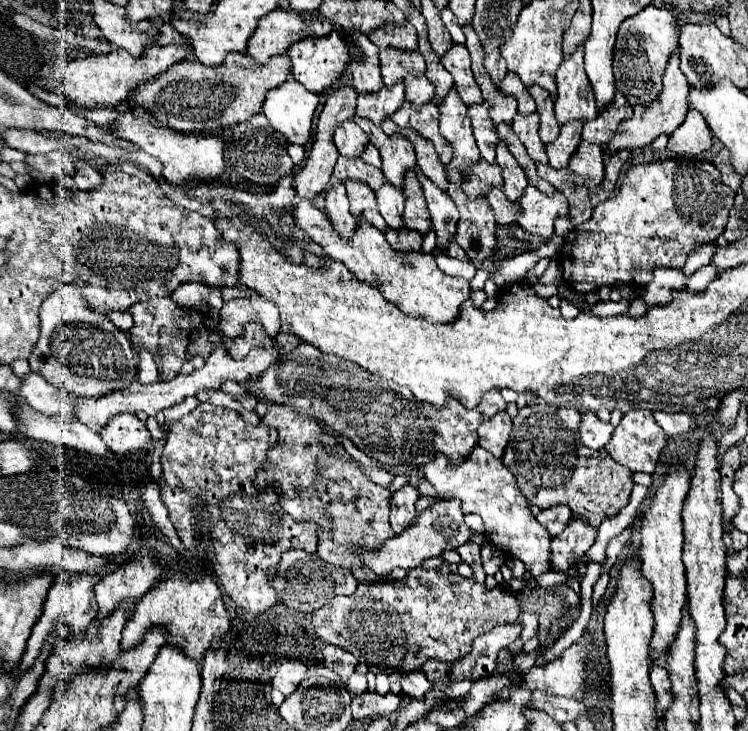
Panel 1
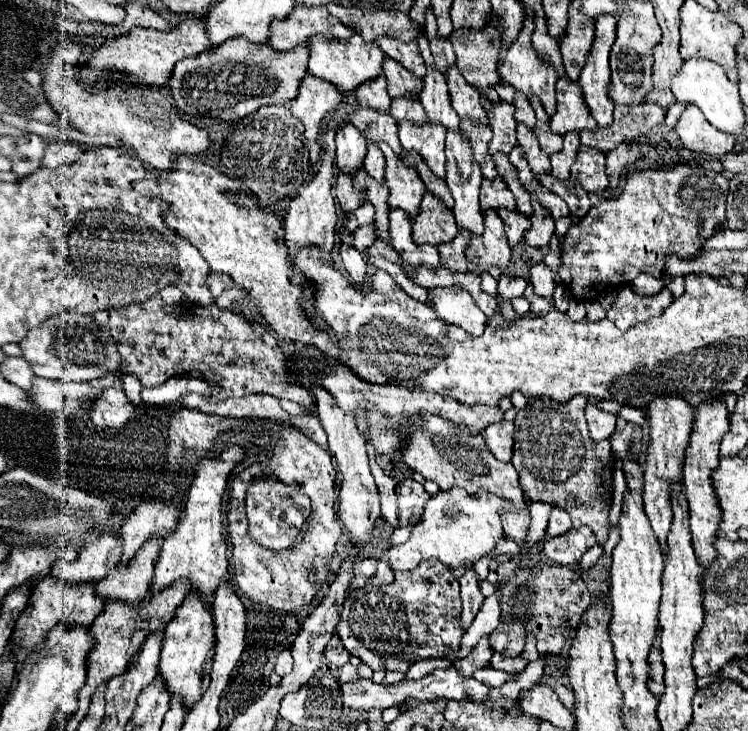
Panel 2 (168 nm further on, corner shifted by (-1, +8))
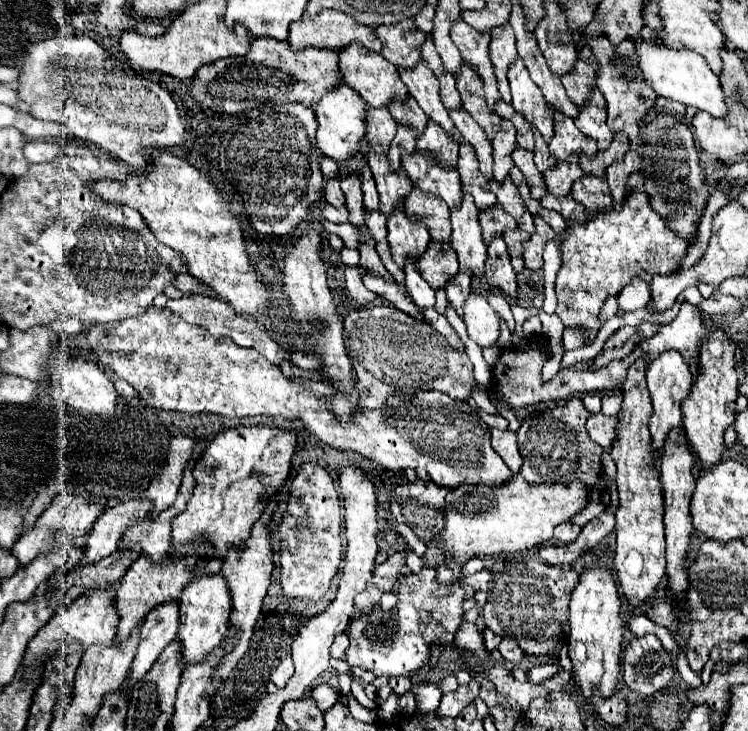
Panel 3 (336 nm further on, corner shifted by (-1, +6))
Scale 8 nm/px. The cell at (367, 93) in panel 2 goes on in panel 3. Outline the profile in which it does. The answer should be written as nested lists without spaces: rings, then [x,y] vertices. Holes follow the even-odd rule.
[[[386,107],[382,109],[368,109],[368,135],[366,141],[370,143],[370,147],[380,153],[380,155],[388,155],[390,143],[396,135],[396,121],[392,119],[392,115],[388,113]]]

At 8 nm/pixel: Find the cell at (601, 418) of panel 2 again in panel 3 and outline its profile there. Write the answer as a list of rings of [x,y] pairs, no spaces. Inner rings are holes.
[[[596,413],[596,415],[590,415],[586,429],[588,429],[588,435],[592,437],[592,441],[596,441],[598,445],[602,445],[606,449],[612,445],[614,437],[616,437],[616,425],[618,425],[616,417],[604,417],[602,413]]]

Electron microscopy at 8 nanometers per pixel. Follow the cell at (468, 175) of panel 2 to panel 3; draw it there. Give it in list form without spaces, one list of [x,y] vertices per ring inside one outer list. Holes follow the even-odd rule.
[[[464,195],[462,205],[452,209],[452,249],[458,255],[460,271],[470,271],[472,275],[484,275],[486,243],[480,233],[478,211],[470,195]]]

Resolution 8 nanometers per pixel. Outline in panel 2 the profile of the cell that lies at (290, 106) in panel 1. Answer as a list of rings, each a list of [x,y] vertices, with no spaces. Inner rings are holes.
[[[306,75],[300,81],[298,95],[290,101],[288,109],[296,119],[304,123],[306,139],[316,141],[326,113],[334,111],[342,99],[344,95],[340,95],[334,85],[328,85],[324,79]]]

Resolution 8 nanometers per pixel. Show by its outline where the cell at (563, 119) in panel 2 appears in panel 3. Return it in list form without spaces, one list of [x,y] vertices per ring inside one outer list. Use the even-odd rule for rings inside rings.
[[[558,111],[554,113],[554,129],[556,129],[556,133],[550,141],[550,151],[558,161],[568,159],[570,155],[580,155],[580,153],[588,155],[590,159],[596,157],[596,153],[598,153],[596,141],[592,141],[584,133],[580,133],[578,127],[574,125],[574,121]]]

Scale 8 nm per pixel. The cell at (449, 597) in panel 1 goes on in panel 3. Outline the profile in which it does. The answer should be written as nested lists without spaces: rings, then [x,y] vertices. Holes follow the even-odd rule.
[[[424,567],[418,575],[406,575],[400,577],[400,593],[398,593],[398,607],[392,611],[392,615],[384,615],[380,607],[376,607],[368,615],[356,617],[348,627],[350,647],[346,649],[346,663],[350,667],[364,667],[374,671],[376,675],[414,675],[414,671],[422,669],[430,659],[430,643],[440,643],[440,647],[446,647],[454,641],[454,633],[458,631],[462,623],[462,601],[466,597],[466,591],[460,585],[440,585],[436,581],[436,571]]]

